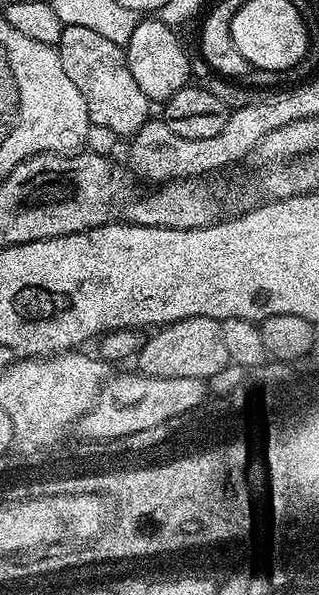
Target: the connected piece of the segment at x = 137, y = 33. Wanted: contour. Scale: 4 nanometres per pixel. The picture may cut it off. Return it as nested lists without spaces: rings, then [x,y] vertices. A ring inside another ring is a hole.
[[[145,16],[135,27],[128,43],[123,47],[125,59],[135,76],[135,84],[143,88],[150,103],[163,104],[175,92],[179,92],[191,82],[191,63],[183,43],[177,39],[178,31],[157,16]]]

